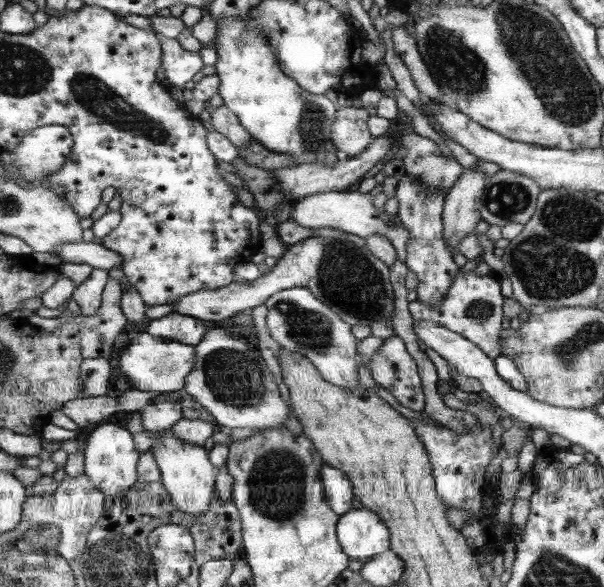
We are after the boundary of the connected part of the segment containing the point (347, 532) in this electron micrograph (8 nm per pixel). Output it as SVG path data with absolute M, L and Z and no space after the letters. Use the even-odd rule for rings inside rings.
M359 506L340 515L336 527L343 551L365 563L391 547L391 530L379 513Z

